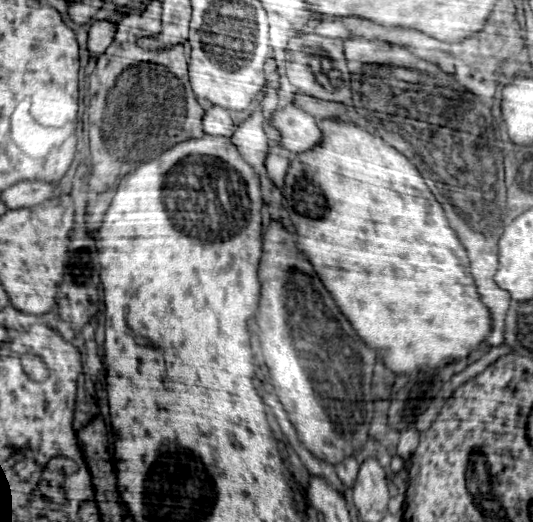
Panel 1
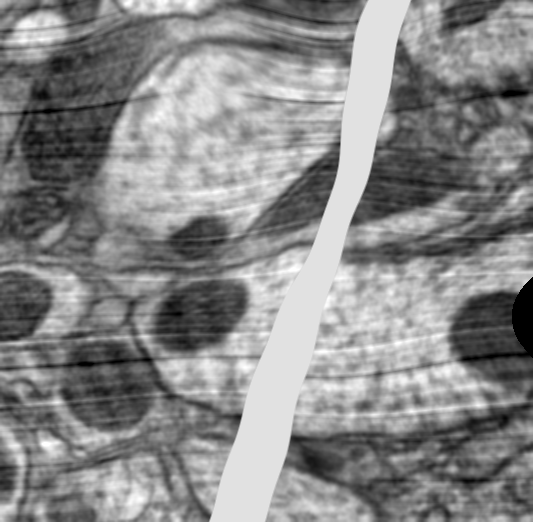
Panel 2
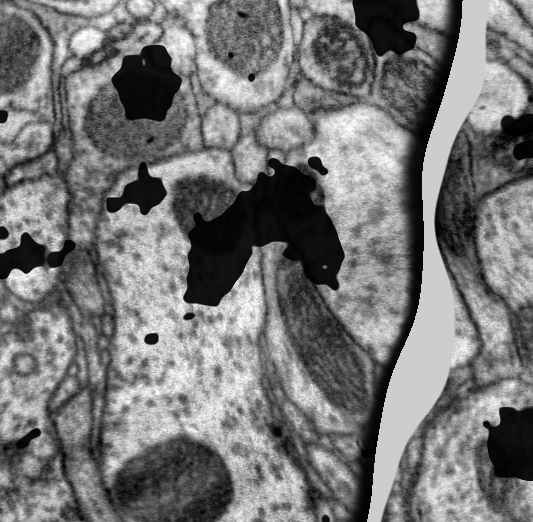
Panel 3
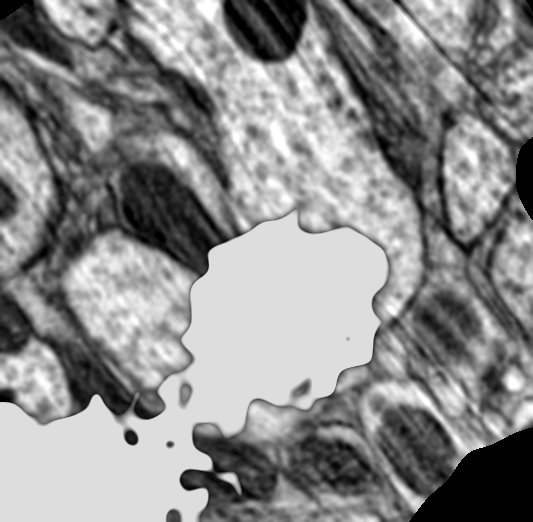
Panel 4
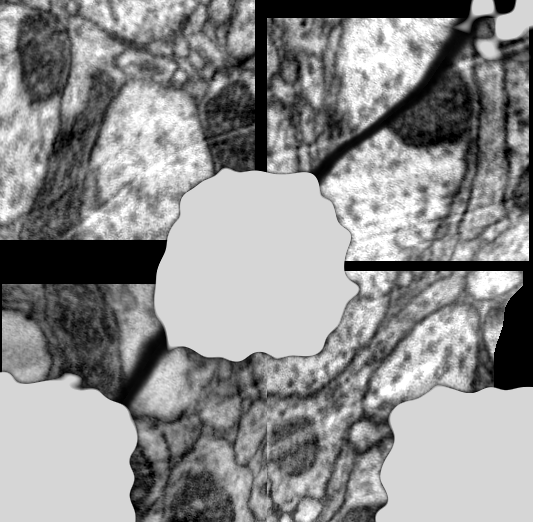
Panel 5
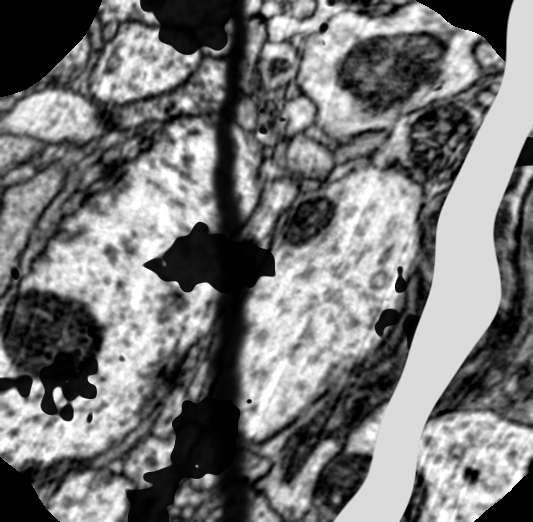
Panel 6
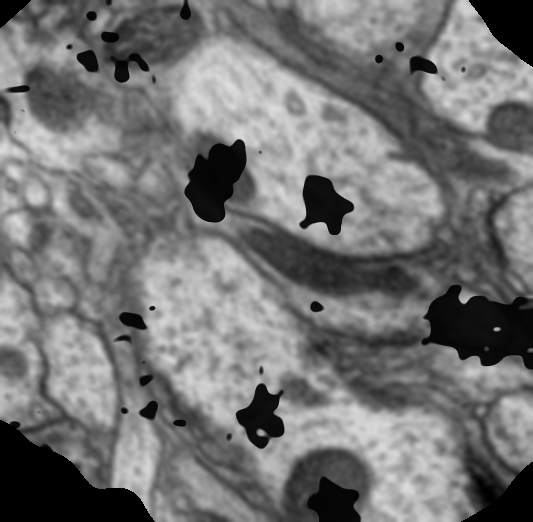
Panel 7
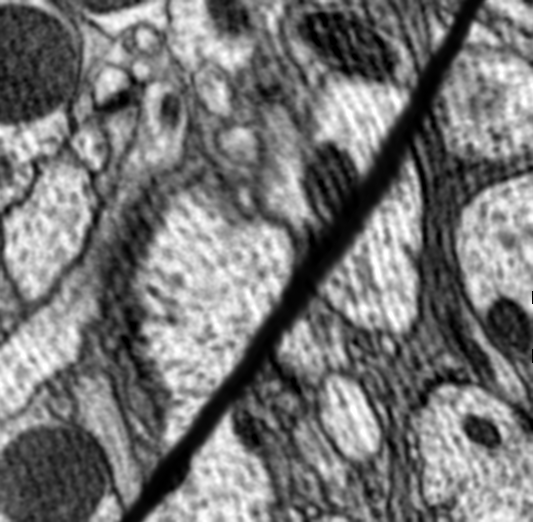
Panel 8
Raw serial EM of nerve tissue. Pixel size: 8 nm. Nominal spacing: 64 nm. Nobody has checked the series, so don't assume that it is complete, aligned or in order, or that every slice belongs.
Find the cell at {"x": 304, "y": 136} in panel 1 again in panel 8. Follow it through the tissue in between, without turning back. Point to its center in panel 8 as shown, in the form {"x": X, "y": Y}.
{"x": 242, "y": 140}

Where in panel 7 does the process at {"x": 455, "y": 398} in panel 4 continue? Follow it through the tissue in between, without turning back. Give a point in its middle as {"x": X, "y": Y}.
{"x": 71, "y": 201}

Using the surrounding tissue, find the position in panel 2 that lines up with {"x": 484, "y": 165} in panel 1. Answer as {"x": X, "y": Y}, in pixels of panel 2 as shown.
{"x": 82, "y": 58}

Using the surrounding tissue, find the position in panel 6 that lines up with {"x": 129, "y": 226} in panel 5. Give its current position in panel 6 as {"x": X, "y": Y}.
{"x": 336, "y": 318}

